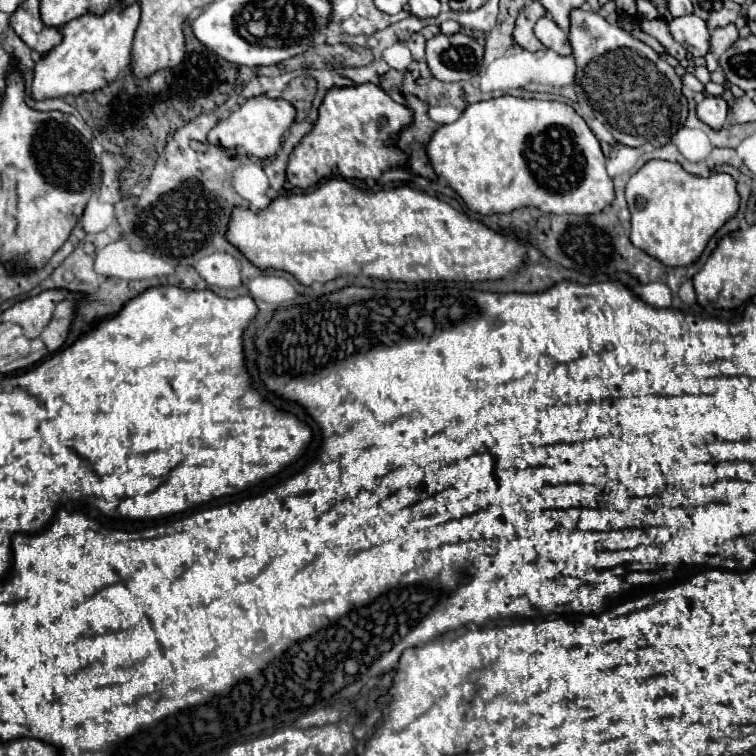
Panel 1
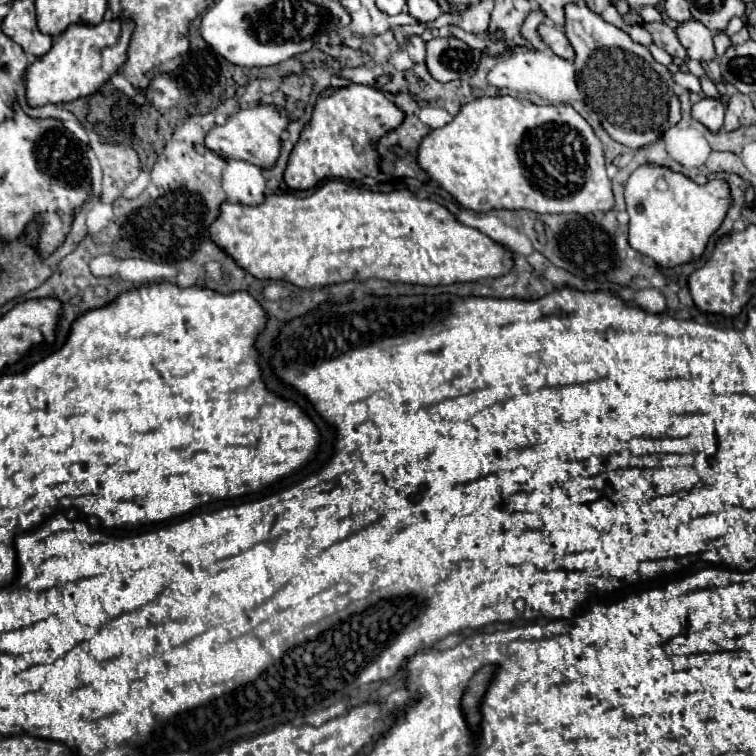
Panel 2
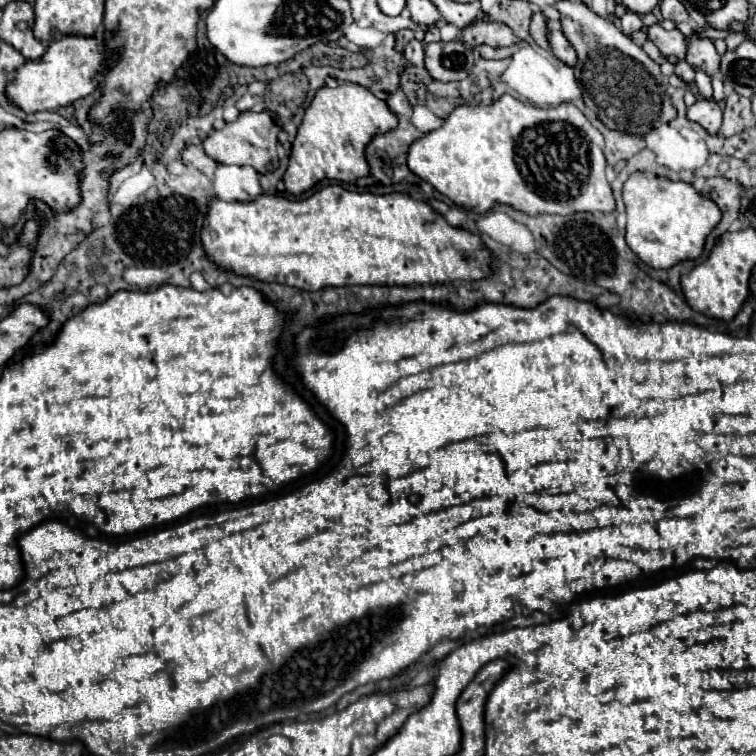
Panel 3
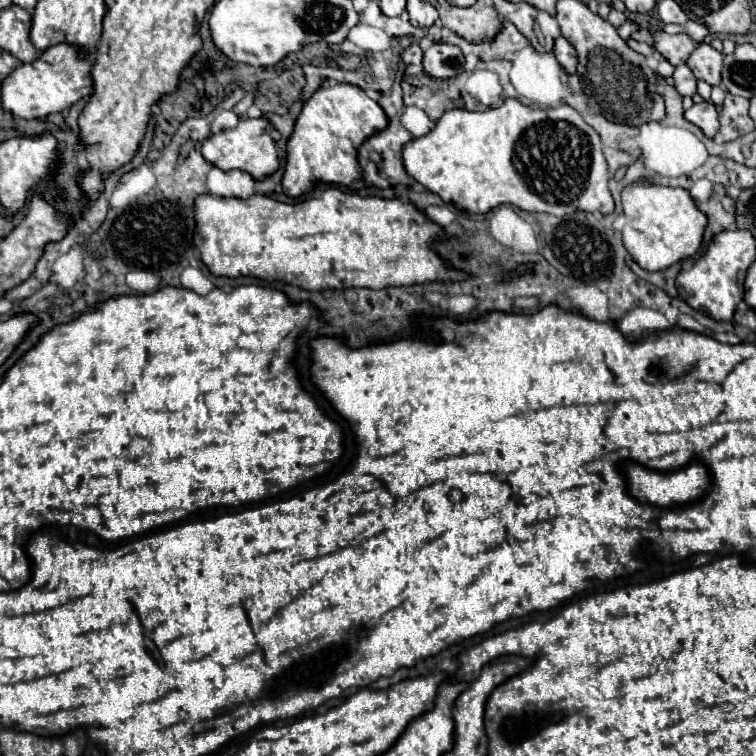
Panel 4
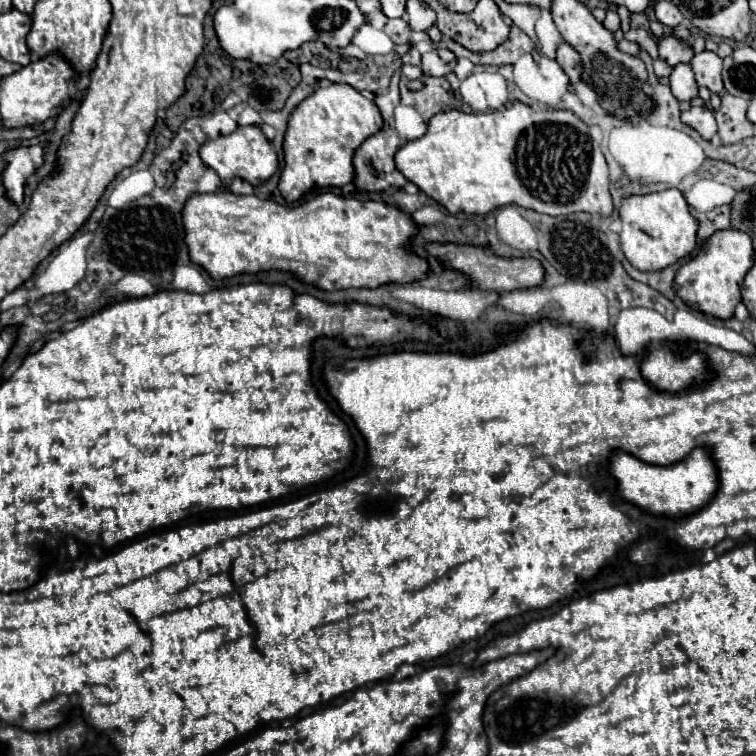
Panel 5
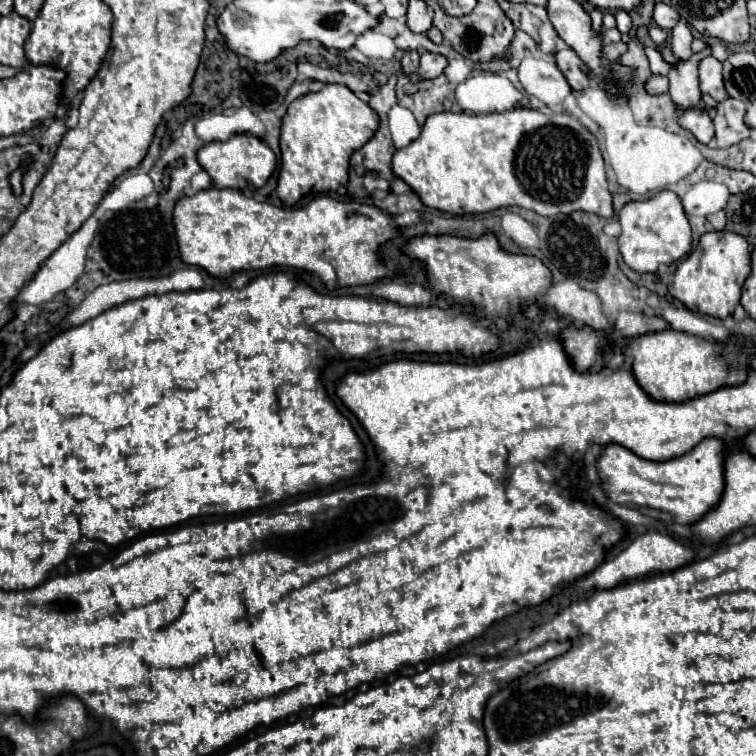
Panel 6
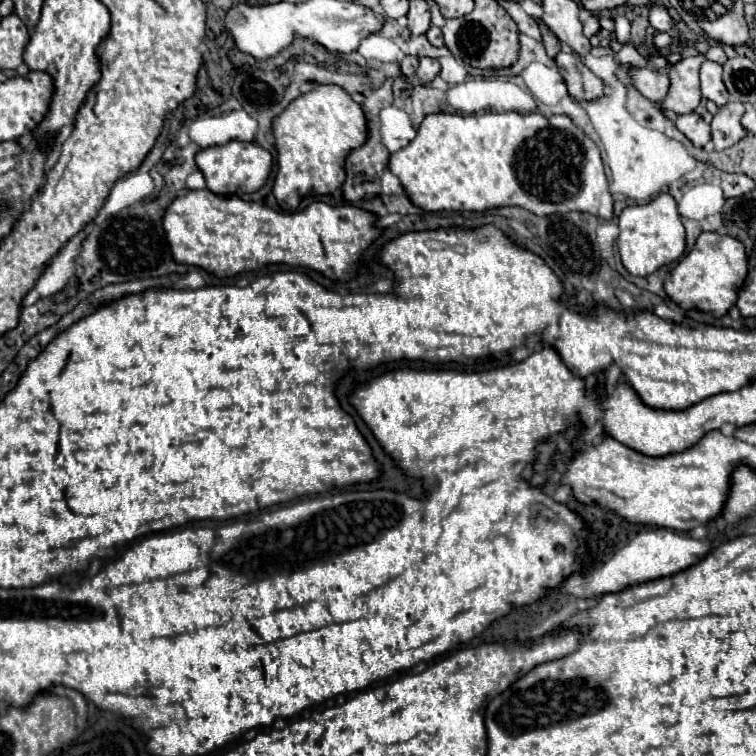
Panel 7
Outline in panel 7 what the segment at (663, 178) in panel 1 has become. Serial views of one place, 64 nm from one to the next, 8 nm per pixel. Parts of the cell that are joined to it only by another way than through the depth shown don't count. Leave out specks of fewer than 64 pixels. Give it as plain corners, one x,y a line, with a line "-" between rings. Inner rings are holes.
660,194
648,204
626,206
618,216
618,226
618,252
624,268
634,276
648,276
660,266
678,260
686,250
686,228
678,214
678,204
670,194

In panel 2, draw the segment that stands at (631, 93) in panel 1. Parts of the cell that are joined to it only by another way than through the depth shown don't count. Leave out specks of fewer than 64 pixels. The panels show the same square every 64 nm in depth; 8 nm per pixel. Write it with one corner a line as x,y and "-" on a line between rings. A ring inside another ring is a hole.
568,4
566,38
576,52
576,84
592,104
604,130
620,144
636,150
660,140
664,128
680,122
680,100
674,92
674,74
654,60
652,52
634,42
624,30
608,24
584,4

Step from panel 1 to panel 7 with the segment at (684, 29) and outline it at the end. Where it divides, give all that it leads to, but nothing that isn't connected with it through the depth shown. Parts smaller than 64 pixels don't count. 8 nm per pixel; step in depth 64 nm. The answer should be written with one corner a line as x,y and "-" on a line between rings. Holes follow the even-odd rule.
706,60
700,68
700,82
702,82
702,96
716,102
718,106
724,106
730,96
722,82
722,66
718,62

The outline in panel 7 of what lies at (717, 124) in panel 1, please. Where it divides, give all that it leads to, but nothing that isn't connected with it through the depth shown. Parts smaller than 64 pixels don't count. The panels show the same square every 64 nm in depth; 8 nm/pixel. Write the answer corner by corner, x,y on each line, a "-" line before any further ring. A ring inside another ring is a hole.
696,112
678,116
676,126
692,140
694,146
706,146
710,142
710,124
706,124
704,118
698,116

